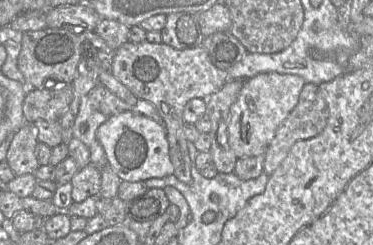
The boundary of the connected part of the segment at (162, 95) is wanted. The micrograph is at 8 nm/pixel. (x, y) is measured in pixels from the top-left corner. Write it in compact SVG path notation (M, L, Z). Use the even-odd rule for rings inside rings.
M144 40L139 43L128 41L121 45L115 51L111 73L136 97L155 106L163 119L174 175L181 182L190 184L191 161L187 148L188 140L184 134L184 107L193 98L206 99L221 90L231 80L228 71L217 68L203 46L179 50L163 42L151 43Z

